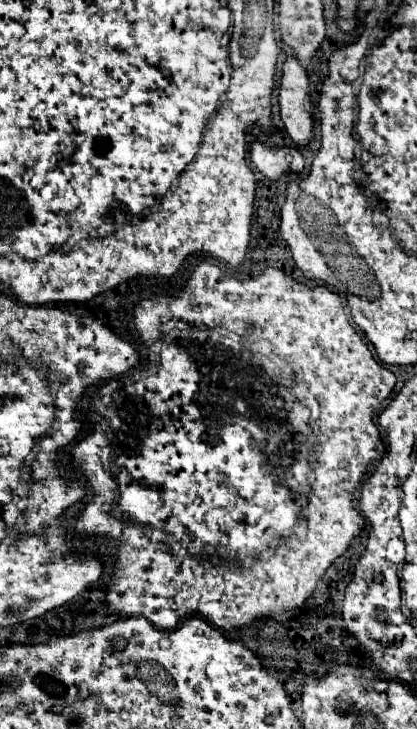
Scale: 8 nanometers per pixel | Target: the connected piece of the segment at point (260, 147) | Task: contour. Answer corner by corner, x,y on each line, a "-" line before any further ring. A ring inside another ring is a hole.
260,141
252,143
252,163
270,181
278,181
288,173
298,175
304,171
304,155
300,149
270,147

